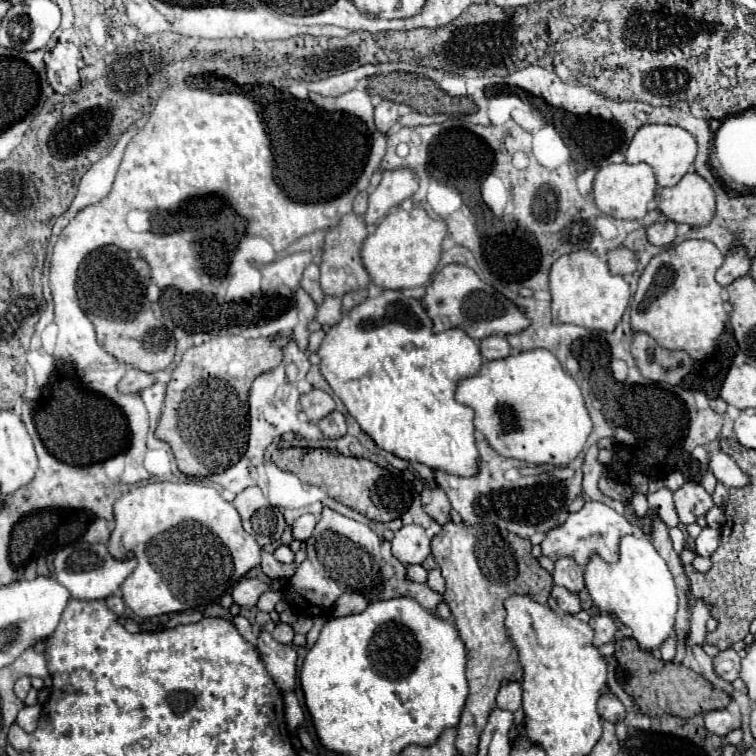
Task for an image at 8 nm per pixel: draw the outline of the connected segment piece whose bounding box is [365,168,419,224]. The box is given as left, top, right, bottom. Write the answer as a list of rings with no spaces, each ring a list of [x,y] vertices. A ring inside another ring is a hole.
[[[409,168],[385,170],[381,184],[369,194],[369,208],[365,212],[365,222],[375,224],[387,212],[397,208],[401,202],[409,200],[419,188],[419,178]]]

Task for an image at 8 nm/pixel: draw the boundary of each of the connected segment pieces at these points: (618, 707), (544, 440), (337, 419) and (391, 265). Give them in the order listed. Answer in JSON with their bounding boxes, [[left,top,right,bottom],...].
[[599,692,625,724],[455,348,593,466],[319,410,347,438],[361,206,447,290]]

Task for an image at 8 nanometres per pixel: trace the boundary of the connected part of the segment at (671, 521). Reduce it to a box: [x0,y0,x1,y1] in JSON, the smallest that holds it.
[647,488,679,528]

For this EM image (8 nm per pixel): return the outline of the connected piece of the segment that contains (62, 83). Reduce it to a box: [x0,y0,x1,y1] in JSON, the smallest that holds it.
[47,42,81,94]

